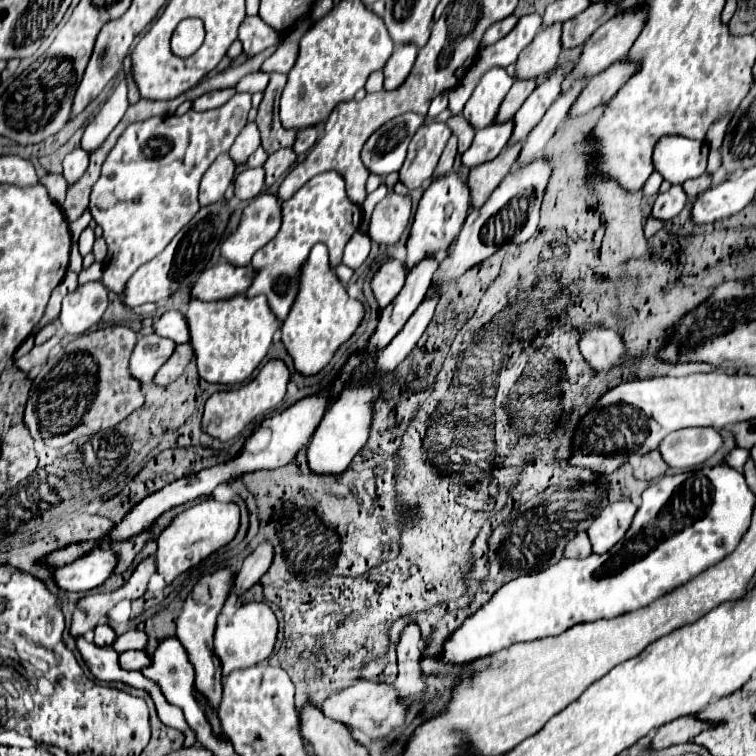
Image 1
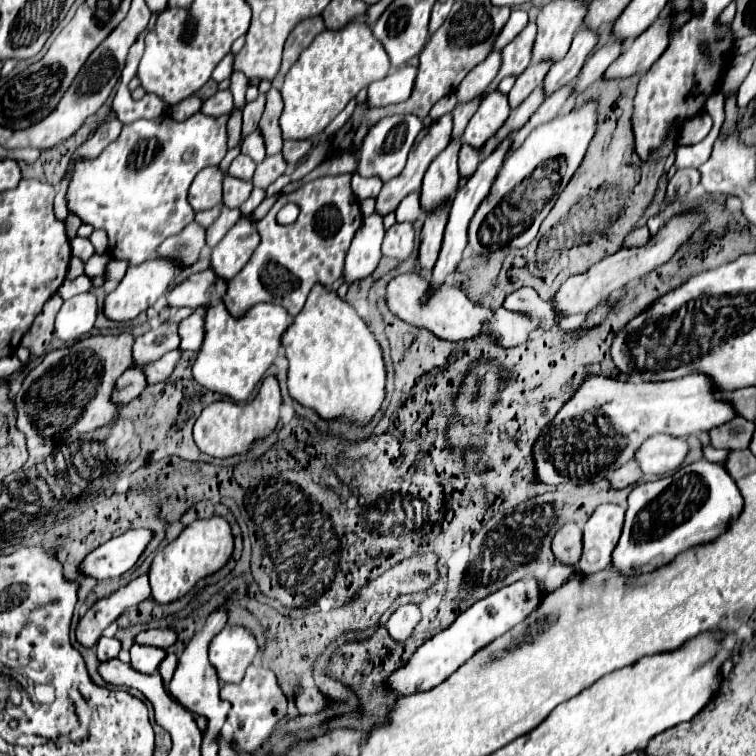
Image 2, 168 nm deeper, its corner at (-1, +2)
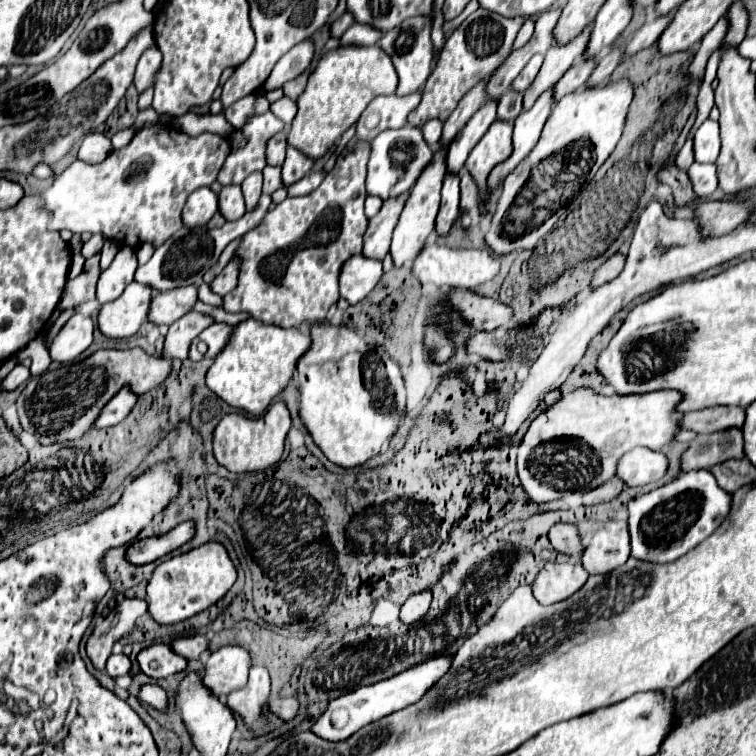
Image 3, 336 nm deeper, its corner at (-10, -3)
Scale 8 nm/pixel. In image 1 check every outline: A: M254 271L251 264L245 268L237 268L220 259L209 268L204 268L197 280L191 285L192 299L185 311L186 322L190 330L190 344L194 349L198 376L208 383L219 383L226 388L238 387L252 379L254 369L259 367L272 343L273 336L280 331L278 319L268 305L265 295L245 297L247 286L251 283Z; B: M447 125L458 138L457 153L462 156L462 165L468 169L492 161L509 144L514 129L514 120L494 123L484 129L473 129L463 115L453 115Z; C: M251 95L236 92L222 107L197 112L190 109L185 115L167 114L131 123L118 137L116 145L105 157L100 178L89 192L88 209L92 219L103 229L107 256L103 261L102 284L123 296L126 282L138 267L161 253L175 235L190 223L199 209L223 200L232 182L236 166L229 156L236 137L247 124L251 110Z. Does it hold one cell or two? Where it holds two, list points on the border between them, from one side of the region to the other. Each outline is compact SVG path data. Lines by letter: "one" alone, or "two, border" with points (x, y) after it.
A: two, border (243, 294), (235, 294), (228, 298), (211, 301), (192, 298)
B: two, border (475, 130), (471, 143), (460, 155)
C: two, border (228, 153), (223, 153), (203, 173), (199, 181), (197, 193), (197, 200), (201, 207)

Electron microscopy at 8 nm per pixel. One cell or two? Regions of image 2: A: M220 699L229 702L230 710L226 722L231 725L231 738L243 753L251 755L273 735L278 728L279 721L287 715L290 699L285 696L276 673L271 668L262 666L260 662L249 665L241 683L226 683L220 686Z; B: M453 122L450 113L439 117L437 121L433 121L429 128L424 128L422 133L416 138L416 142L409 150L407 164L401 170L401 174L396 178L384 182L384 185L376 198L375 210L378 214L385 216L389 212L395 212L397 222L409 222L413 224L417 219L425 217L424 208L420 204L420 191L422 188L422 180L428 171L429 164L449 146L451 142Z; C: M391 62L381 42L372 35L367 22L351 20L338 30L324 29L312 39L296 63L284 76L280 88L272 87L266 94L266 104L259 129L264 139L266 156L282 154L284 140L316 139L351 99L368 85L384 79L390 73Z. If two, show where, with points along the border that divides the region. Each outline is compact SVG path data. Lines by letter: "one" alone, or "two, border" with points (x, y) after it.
A: one
B: two, border (419, 192), (414, 191), (407, 194), (393, 211)
C: two, border (280, 88), (283, 107), (278, 123), (284, 139)

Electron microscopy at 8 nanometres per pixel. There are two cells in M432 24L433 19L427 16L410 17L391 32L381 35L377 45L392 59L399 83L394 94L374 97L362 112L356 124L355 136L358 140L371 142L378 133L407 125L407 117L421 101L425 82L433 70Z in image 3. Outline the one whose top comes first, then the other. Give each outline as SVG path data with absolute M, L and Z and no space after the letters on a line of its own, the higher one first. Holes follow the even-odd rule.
M427 16L410 17L391 32L381 35L377 42L377 45L390 56L394 63L399 79L395 92L397 96L407 96L412 92L422 92L424 89L425 82L433 70L432 60L435 59L431 39L432 24L433 19Z
M422 92L407 96L374 97L356 124L356 138L371 142L378 133L407 125L407 117L421 101Z

